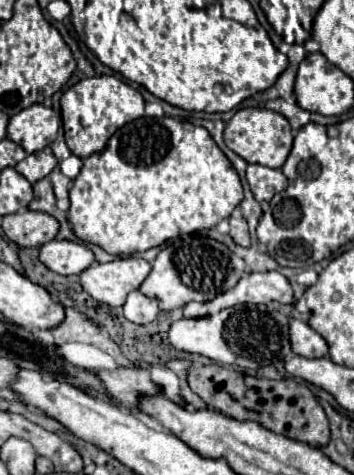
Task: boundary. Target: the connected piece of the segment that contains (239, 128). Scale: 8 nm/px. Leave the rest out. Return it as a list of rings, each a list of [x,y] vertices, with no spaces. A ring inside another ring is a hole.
[[[245,107],[239,109],[233,119],[227,123],[225,127],[225,145],[235,151],[241,159],[245,159],[247,163],[257,163],[257,165],[265,165],[271,169],[281,169],[291,145],[293,145],[293,135],[291,135],[291,127],[287,123],[287,119],[283,119],[283,115],[269,111],[269,109],[257,109],[257,107]]]

